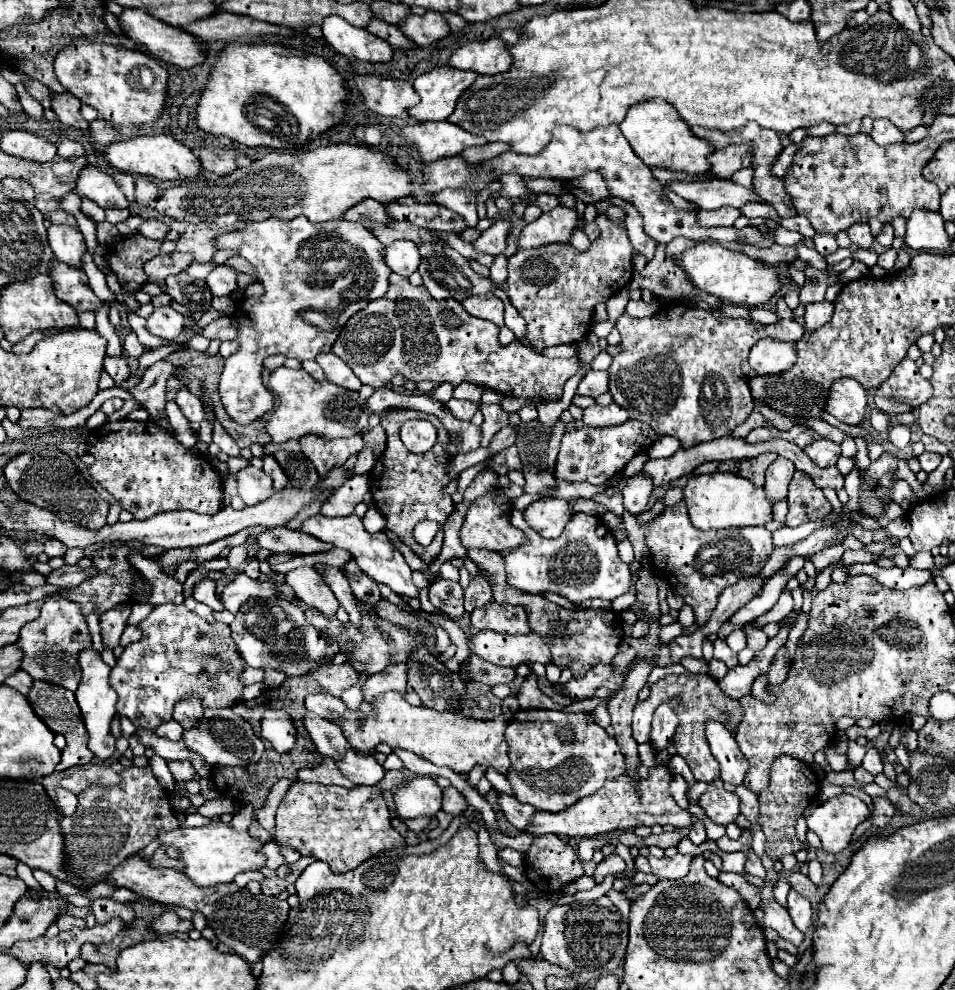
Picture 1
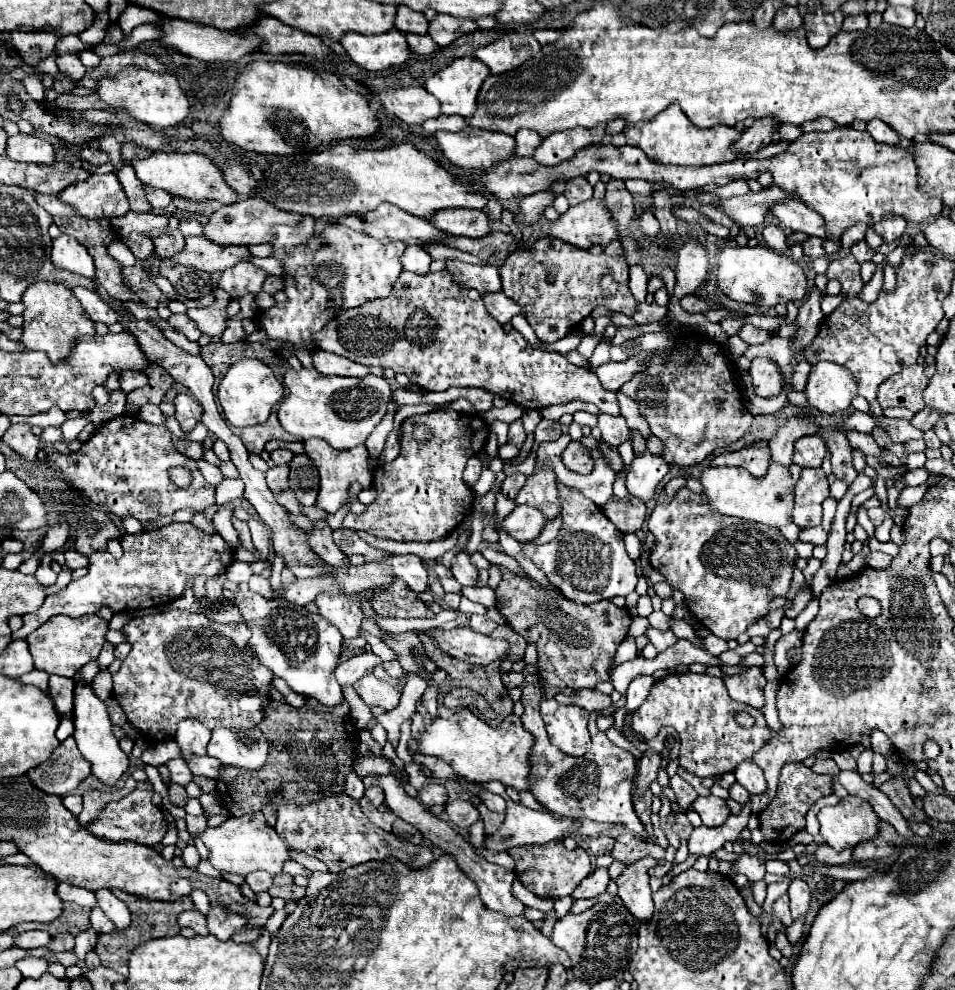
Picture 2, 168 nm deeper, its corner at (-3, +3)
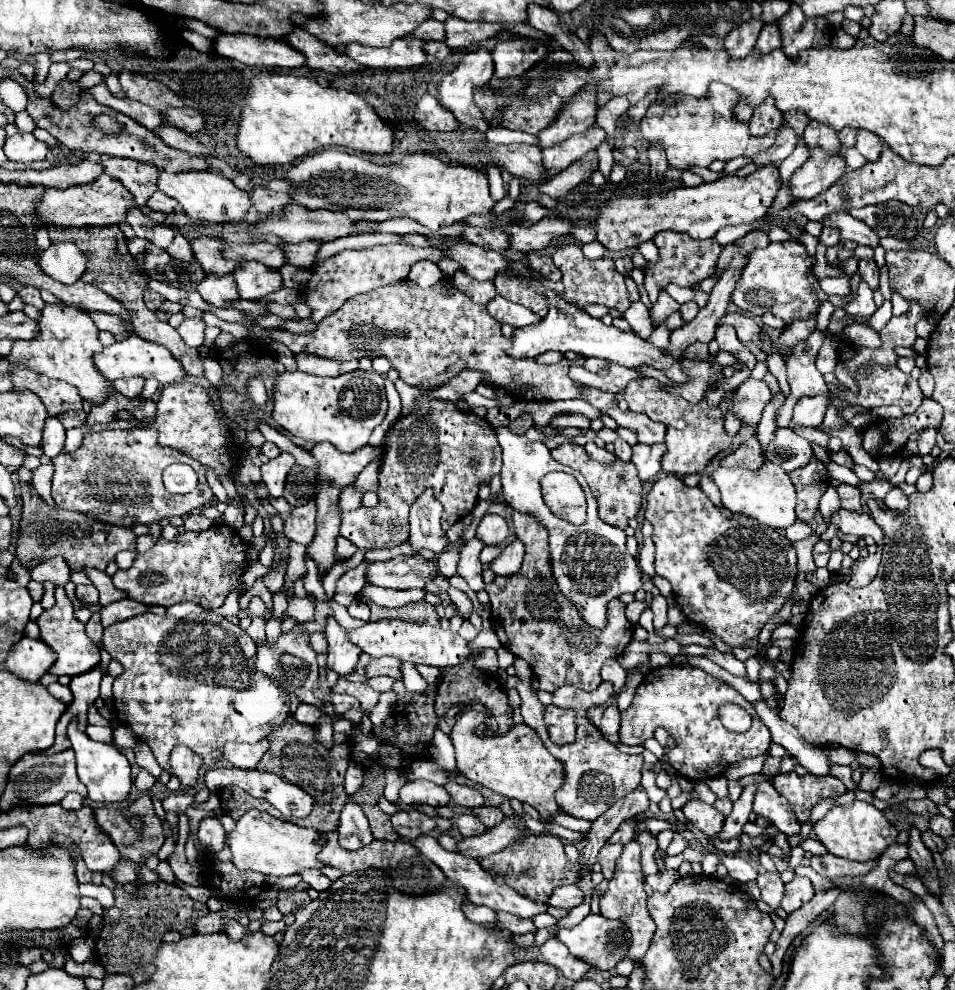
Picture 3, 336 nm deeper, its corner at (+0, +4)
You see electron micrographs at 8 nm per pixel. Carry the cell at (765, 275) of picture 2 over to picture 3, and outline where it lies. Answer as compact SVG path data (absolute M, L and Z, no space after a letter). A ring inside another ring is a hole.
M784 241L784 243L770 243L764 249L754 249L748 255L746 265L734 285L732 301L738 309L748 311L752 315L764 315L766 311L774 313L776 317L784 319L784 323L792 323L796 319L806 319L810 313L816 311L818 301L812 295L812 265L814 259L808 257L802 243Z

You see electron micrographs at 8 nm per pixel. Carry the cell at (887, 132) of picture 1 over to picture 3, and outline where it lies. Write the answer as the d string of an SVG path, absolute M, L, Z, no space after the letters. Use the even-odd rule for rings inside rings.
M860 129L858 131L858 139L856 139L856 149L868 159L868 161L876 161L884 149L884 141L874 135L872 131L866 131L866 129Z

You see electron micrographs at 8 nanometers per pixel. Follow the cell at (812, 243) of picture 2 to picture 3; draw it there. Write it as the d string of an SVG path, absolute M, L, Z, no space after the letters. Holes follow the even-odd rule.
M824 227L822 233L820 233L820 237L818 237L818 241L824 243L826 247L834 247L834 245L840 243L840 237L838 237L838 231L836 231L836 229L832 229L832 227Z

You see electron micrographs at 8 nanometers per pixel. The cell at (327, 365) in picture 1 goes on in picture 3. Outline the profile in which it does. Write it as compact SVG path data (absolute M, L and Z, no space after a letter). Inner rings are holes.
M298 353L296 355L296 363L298 369L302 373L310 373L310 375L326 375L326 377L338 377L342 373L350 373L358 369L358 361L348 361L348 363L340 363L340 361L332 361L332 359L324 359L318 355L310 355L310 353Z

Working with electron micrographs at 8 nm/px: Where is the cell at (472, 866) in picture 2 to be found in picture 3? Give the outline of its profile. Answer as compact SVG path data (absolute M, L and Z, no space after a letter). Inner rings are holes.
M496 911L496 919L498 923L502 923L502 927L506 927L508 931L512 931L514 935L524 935L530 931L536 931L536 927L532 925L530 919L520 919L512 913L504 913L504 911Z

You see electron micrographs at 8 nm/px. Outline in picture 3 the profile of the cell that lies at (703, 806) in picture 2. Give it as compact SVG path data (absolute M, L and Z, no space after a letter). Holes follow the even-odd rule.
M688 801L682 807L682 811L708 837L714 837L716 833L722 831L724 815L720 811L716 811L714 805L708 805L708 803L702 803L702 801Z

